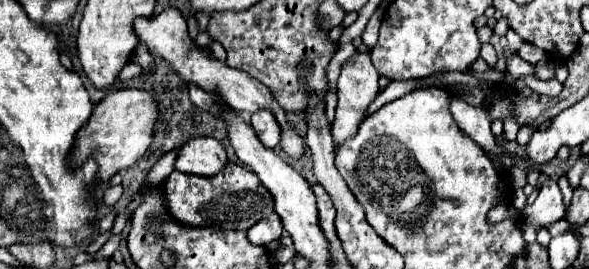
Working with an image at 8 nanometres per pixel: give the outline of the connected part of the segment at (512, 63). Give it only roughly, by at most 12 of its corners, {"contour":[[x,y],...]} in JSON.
{"contour":[[517,55],[507,57],[505,73],[513,79],[533,73],[533,65]]}

